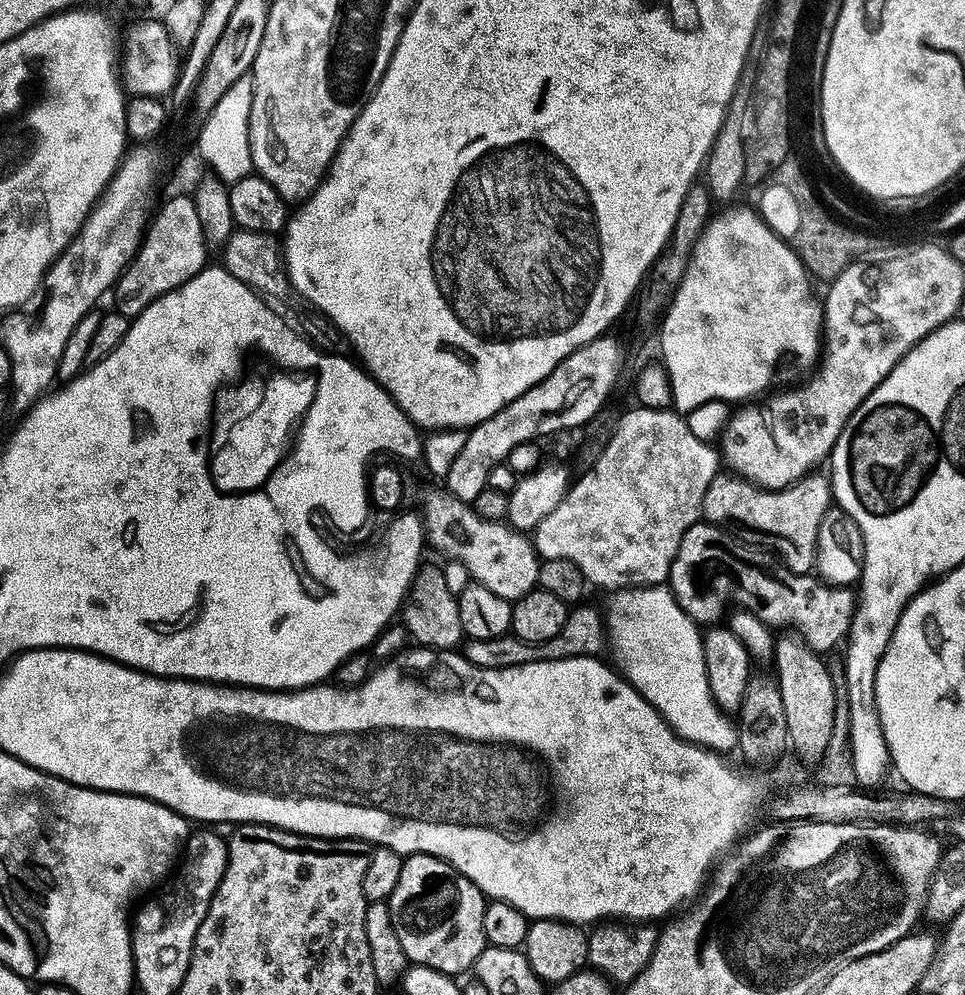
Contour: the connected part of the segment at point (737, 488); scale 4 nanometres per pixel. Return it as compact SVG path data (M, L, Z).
M735 474L718 475L706 492L703 519L718 528L760 536L765 544L761 545L775 553L788 571L796 576L807 576L816 567L818 530L822 530L826 514L834 507L832 481L827 475L820 475L808 476L780 492L757 488Z

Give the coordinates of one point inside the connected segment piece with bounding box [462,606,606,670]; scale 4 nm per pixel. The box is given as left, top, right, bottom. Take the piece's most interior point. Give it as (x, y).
(584, 634)

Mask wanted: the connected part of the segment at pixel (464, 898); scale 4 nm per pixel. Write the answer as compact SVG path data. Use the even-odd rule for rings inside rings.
M410 856L402 866L402 878L398 881L398 890L394 890L392 899L387 901L388 909L394 918L394 930L398 930L398 942L406 950L413 965L428 967L440 971L446 976L460 978L463 972L471 973L478 958L489 947L484 933L484 910L486 897L474 886L472 880L463 879L453 864L440 860L436 856Z

